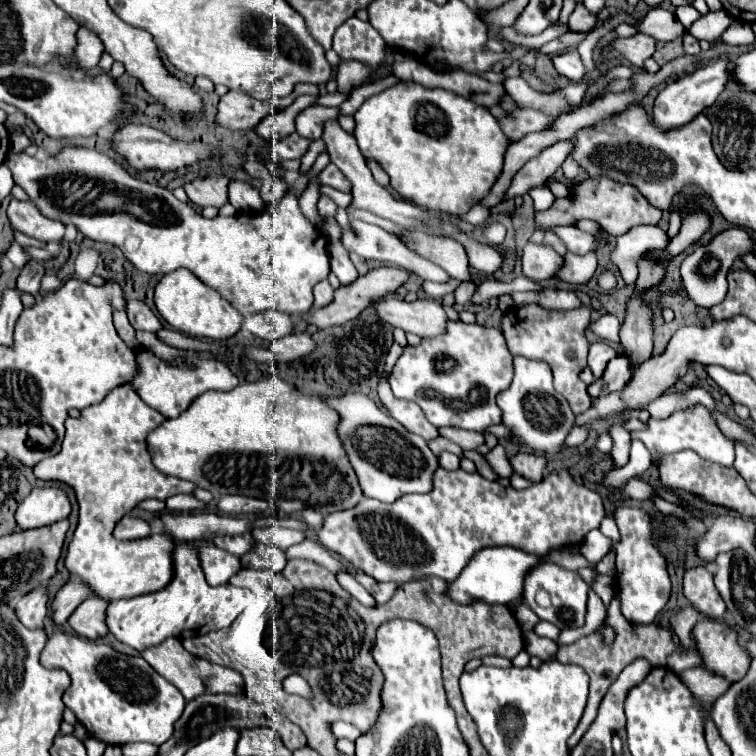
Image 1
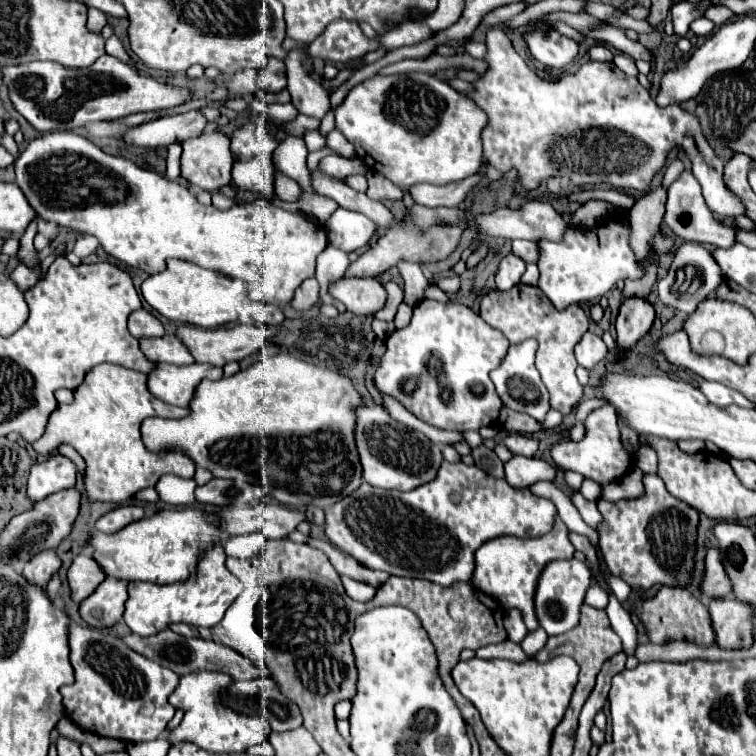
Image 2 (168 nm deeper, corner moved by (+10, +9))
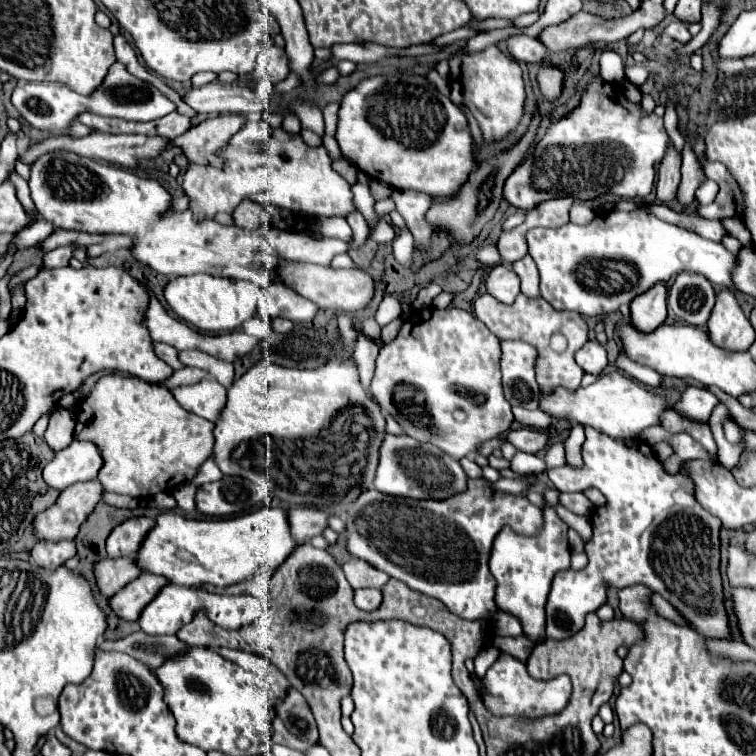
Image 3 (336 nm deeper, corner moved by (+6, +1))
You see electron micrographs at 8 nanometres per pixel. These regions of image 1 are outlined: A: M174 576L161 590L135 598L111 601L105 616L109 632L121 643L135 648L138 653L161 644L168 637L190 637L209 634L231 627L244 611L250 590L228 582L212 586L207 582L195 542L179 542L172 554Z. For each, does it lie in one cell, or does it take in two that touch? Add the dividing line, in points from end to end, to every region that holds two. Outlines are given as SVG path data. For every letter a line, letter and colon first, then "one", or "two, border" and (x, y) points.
A: one

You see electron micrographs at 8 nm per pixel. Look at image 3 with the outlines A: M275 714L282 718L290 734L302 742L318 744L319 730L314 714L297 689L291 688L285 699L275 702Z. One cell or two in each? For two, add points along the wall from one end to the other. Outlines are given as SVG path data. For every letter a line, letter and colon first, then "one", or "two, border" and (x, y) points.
A: one

